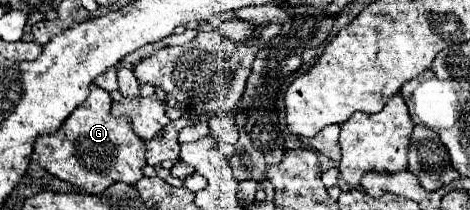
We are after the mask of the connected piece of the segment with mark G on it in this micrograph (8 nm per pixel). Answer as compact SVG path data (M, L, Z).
M91 84L91 92L71 116L51 136L37 136L35 154L39 164L53 176L67 180L89 194L103 194L117 182L137 184L143 178L147 146L141 136L133 132L127 116L115 118L111 114L111 96L107 90Z

